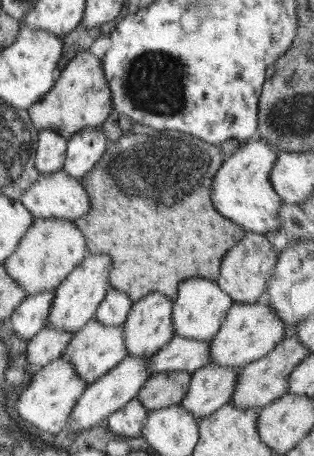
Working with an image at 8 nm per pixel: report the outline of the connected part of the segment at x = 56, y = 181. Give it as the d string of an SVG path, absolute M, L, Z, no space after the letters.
M63 169L39 176L21 201L35 218L75 221L90 210L82 181Z

